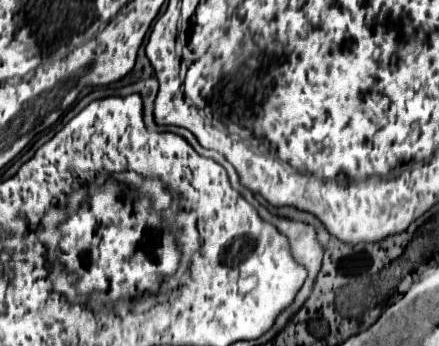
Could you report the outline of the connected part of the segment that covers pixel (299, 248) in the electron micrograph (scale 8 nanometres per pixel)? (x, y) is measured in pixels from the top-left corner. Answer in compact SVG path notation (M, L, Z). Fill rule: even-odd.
M204 148L204 152L202 152L202 156L206 156L206 158L212 158L212 160L216 160L218 164L222 164L224 168L226 168L226 172L228 172L228 176L230 176L230 184L232 184L232 188L236 188L256 210L258 210L258 214L260 214L260 218L262 220L268 220L270 224L274 224L286 238L288 238L288 242L290 242L290 248L292 248L292 254L296 256L296 262L300 262L300 264L304 264L304 268L308 270L308 278L306 278L306 282L304 282L304 286L300 288L300 292L296 294L296 298L294 298L294 302L286 308L286 312L280 312L280 316L278 318L290 318L290 316L294 316L298 310L300 310L300 306L306 302L306 298L310 296L310 288L312 288L312 284L314 284L314 280L316 280L316 274L320 272L320 264L322 264L322 248L320 248L320 244L318 244L318 240L316 240L316 232L314 232L314 228L312 226L308 226L308 224L302 224L302 222L292 222L292 220L284 220L284 218L278 218L278 216L272 216L256 198L254 198L254 194L248 190L248 188L244 188L240 182L238 182L238 176L236 176L236 170L234 170L234 166L220 154L220 152L214 152L214 150L206 150Z

